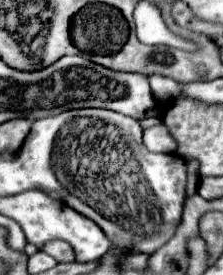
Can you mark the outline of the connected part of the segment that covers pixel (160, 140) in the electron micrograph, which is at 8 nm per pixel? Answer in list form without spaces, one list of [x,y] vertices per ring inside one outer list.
[[[163,123],[145,129],[143,143],[149,151],[155,151],[155,153],[175,153],[175,149],[177,149],[175,139],[169,135],[169,131]]]

